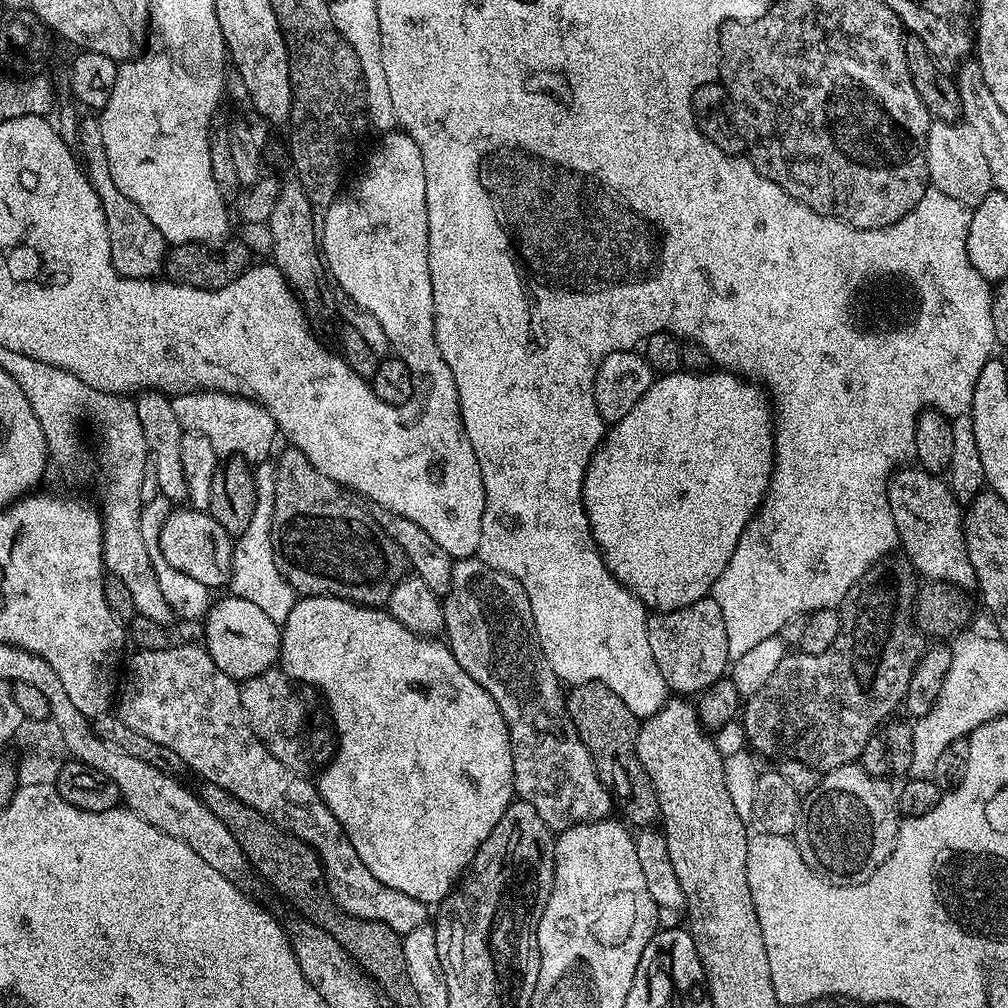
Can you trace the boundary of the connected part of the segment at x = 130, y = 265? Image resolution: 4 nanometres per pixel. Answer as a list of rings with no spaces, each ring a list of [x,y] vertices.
[[[81,119],[79,121],[79,144],[78,156],[82,161],[82,167],[88,175],[89,183],[98,194],[98,198],[102,202],[102,210],[106,214],[106,226],[110,234],[110,254],[116,272],[122,278],[129,276],[139,280],[153,279],[164,267],[166,242],[162,238],[158,226],[154,226],[154,222],[150,222],[150,218],[146,218],[146,214],[142,214],[142,210],[138,210],[138,206],[134,206],[134,202],[130,202],[130,198],[126,198],[126,194],[122,194],[122,190],[118,190],[118,186],[114,182],[114,174],[110,174],[106,146],[102,146],[102,128],[99,119]]]

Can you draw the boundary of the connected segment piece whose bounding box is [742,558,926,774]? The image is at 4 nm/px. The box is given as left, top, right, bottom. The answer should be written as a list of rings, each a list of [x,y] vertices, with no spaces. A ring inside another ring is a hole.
[[[896,558],[879,560],[869,567],[844,596],[844,602],[838,608],[840,633],[830,650],[823,654],[796,650],[793,656],[792,653],[784,655],[782,662],[778,662],[778,670],[770,674],[762,690],[747,697],[742,720],[744,716],[747,747],[753,753],[761,757],[785,756],[808,768],[817,768],[817,773],[831,772],[838,766],[857,763],[862,750],[866,750],[866,742],[881,731],[882,725],[893,715],[891,712],[903,705],[910,678],[925,654],[926,637],[914,619],[918,573],[907,558],[892,559]]]

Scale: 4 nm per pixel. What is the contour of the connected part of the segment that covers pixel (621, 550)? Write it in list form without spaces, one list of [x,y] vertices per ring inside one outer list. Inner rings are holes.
[[[709,370],[706,372],[670,372],[653,379],[650,390],[634,402],[634,410],[626,414],[626,418],[615,421],[605,431],[604,440],[588,463],[582,486],[582,499],[596,545],[604,555],[606,566],[618,578],[618,582],[629,588],[643,602],[645,608],[658,612],[678,610],[682,606],[690,606],[694,602],[705,599],[716,584],[716,579],[726,570],[734,550],[738,546],[738,538],[746,530],[752,515],[758,511],[760,504],[768,494],[768,483],[772,480],[772,457],[776,451],[774,435],[774,409],[770,397],[761,385],[741,378],[734,372]]]

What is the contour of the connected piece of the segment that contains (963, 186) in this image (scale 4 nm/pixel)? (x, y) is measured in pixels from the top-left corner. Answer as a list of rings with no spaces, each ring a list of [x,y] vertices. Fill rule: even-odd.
[[[951,120],[933,122],[928,127],[926,162],[931,187],[966,206],[982,202],[982,198],[986,198],[986,194],[993,191],[990,168],[986,166],[986,158],[982,155],[978,134],[974,134],[969,124]]]

